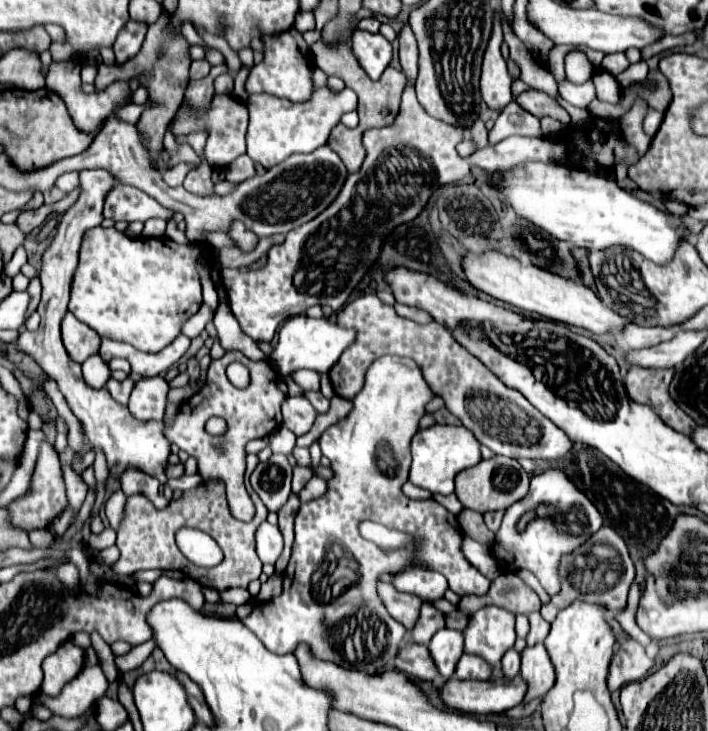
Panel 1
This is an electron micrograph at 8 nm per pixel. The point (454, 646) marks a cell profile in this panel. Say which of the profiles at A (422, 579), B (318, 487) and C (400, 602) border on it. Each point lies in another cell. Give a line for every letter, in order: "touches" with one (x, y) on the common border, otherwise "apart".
A: apart
B: apart
C: apart

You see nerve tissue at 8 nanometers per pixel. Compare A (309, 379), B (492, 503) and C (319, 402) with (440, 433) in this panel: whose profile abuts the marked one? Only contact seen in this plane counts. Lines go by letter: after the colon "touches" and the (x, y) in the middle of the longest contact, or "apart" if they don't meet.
A: apart
B: touches (461, 471)
C: apart

